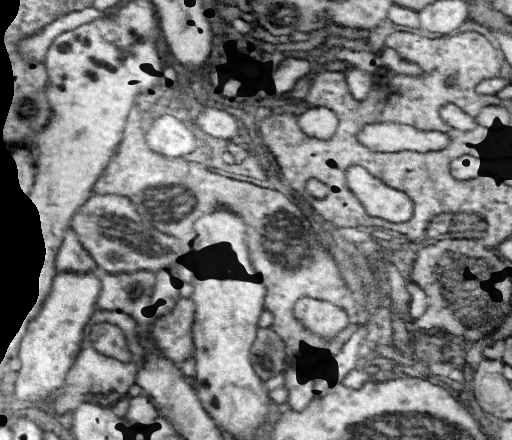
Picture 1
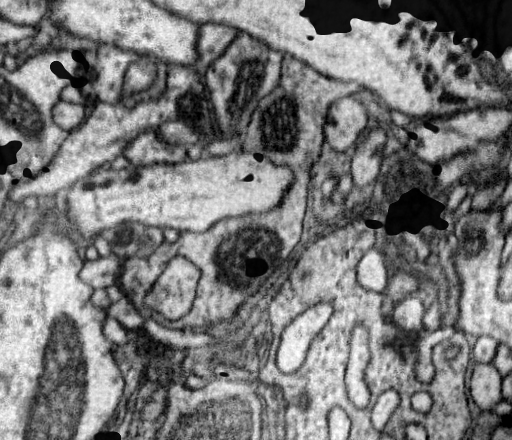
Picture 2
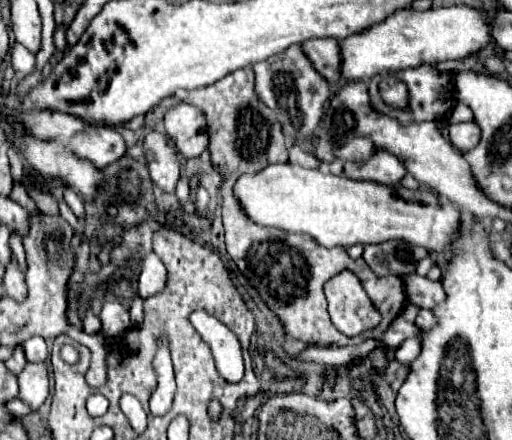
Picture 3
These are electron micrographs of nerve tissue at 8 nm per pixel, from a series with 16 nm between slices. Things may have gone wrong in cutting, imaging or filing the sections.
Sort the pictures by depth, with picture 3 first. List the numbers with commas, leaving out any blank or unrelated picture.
3, 2, 1

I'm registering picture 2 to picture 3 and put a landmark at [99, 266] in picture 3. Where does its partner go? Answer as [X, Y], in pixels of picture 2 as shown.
[426, 262]

